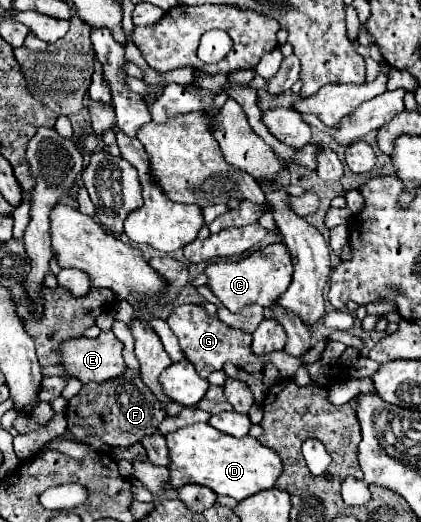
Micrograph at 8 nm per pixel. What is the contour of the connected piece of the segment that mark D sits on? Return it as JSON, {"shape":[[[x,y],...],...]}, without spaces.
{"shape":[[[193,424],[167,434],[165,440],[171,454],[169,470],[173,488],[183,484],[203,484],[215,494],[245,500],[261,490],[275,488],[279,476],[283,474],[283,460],[279,454],[253,436],[233,438],[211,428],[209,424]]]}

